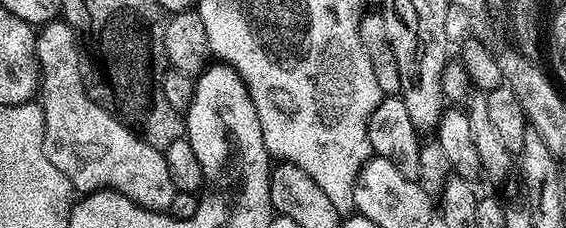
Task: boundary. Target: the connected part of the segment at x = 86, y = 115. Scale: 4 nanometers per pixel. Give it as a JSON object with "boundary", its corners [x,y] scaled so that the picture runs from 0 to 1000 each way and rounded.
{"boundary":[[[92,92],[78,101],[67,123],[62,162],[62,246],[69,272],[69,395],[67,430],[76,430],[72,482],[80,531],[80,583],[76,588],[76,667],[108,759],[125,803],[134,842],[155,838],[212,838],[217,855],[233,873],[242,899],[249,899],[265,925],[300,930],[309,860],[306,776],[299,776],[299,724],[292,724],[288,662],[270,654],[270,636],[247,610],[237,575],[231,575],[217,539],[208,539],[191,487],[178,478],[161,434],[155,368],[150,360],[150,294],[140,281],[143,259],[143,189],[136,167],[134,123],[124,118],[113,92]]]}

